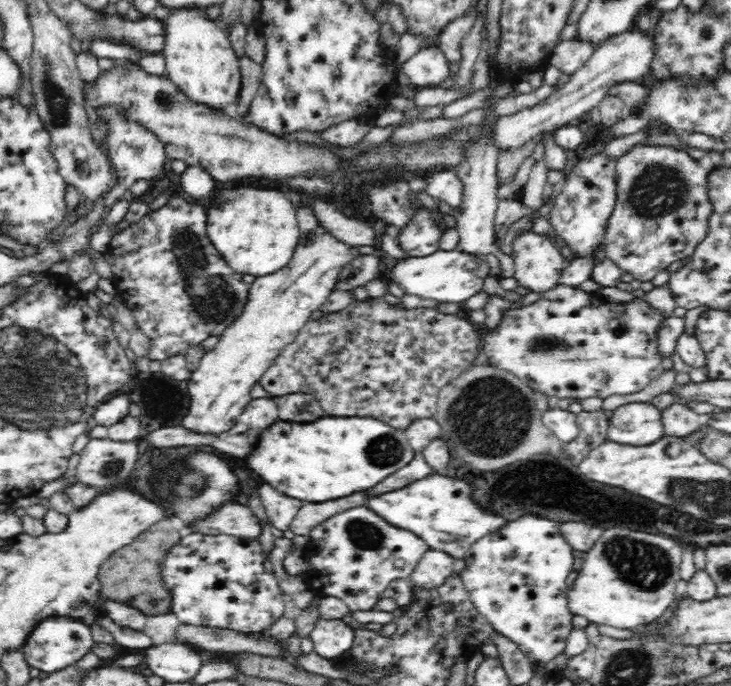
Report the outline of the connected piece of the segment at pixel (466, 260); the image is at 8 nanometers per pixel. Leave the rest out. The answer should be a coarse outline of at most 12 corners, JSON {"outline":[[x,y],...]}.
{"outline":[[438,249],[398,260],[406,290],[461,303],[493,276],[482,255]]}

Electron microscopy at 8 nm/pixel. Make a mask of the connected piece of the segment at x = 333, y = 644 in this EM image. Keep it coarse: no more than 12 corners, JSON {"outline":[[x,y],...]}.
{"outline":[[322,618],[308,636],[313,651],[330,660],[354,646],[344,620]]}

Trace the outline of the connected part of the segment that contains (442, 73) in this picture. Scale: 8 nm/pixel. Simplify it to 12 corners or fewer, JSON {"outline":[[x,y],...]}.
{"outline":[[438,47],[420,49],[402,67],[411,92],[452,74]]}

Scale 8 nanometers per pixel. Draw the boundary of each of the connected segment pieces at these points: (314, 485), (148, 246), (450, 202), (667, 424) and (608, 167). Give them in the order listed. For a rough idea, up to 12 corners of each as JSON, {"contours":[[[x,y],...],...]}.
{"contours":[[[366,418],[276,420],[242,458],[274,490],[324,502],[415,456]],[[172,194],[107,241],[116,296],[185,355],[238,316],[249,284]],[[455,170],[434,172],[430,196],[452,209],[464,200],[464,183]],[[674,404],[660,412],[664,435],[690,439],[703,417]],[[580,159],[548,215],[577,256],[603,242],[614,163]]]}

